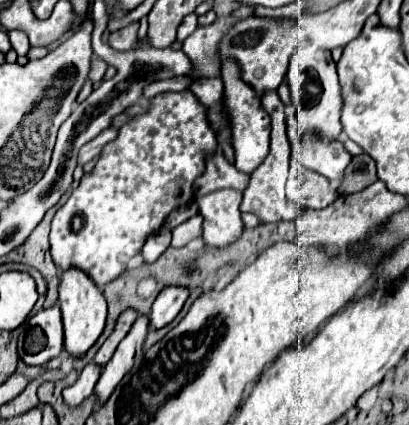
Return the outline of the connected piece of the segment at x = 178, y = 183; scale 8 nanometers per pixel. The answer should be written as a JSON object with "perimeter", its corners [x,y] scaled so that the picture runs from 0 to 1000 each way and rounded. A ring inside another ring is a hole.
{"perimeter":[[[460,209],[460,214],[440,214],[440,219],[411,214],[411,219],[391,219],[391,224],[381,224],[377,233],[367,233],[357,266],[323,275],[308,294],[293,299],[289,322],[284,322],[274,336],[254,341],[254,351],[249,351],[249,360],[244,360],[230,398],[225,398],[220,407],[205,407],[205,416],[196,421],[196,435],[176,449],[176,459],[166,464],[166,473],[137,496],[137,506],[132,506],[132,515],[127,515],[127,544],[122,544],[122,595],[127,595],[132,619],[137,619],[147,633],[166,633],[171,624],[176,624],[176,628],[196,628],[200,638],[210,638],[210,642],[230,656],[230,666],[235,666],[240,675],[254,675],[259,666],[269,666],[274,656],[284,656],[293,642],[308,638],[318,609],[328,609],[333,600],[347,595],[347,581],[352,581],[352,572],[362,567],[362,558],[367,558],[372,548],[381,548],[381,544],[401,529],[401,520],[411,515],[411,506],[416,506],[421,496],[430,496],[435,487],[460,482],[460,478],[474,473],[474,426],[479,426],[489,412],[499,412],[509,369],[518,369],[518,365],[528,365],[528,360],[538,360],[533,327],[528,327],[528,308],[523,308],[518,289],[513,289],[509,275],[504,275],[504,252],[484,238],[484,228],[479,228],[465,209]]]}

